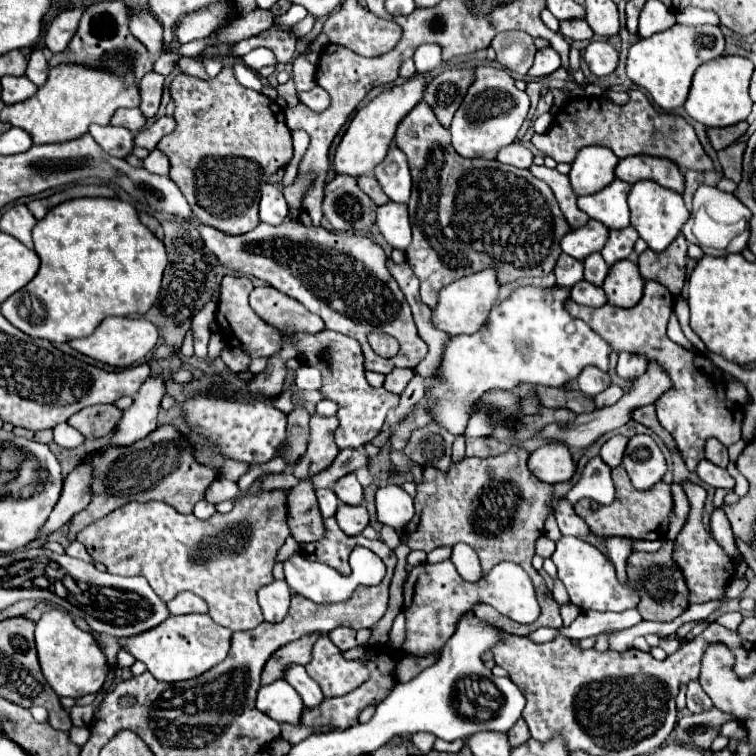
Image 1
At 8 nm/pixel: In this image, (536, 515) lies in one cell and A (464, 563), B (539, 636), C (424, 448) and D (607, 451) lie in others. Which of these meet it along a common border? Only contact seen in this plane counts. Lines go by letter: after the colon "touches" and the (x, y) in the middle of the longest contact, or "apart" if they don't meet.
A: touches (474, 551)
B: touches (544, 626)
C: touches (438, 468)
D: apart

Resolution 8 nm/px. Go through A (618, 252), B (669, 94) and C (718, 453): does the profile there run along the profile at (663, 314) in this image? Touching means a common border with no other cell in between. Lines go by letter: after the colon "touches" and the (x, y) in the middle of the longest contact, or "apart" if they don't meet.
A: apart
B: apart
C: touches (717, 440)

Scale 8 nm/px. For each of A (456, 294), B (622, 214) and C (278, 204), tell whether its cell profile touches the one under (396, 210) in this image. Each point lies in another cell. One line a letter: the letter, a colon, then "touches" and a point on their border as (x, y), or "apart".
A: apart
B: apart
C: apart

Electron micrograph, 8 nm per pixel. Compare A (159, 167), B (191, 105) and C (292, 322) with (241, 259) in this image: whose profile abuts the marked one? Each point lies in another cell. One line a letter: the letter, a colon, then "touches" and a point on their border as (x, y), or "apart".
A: apart
B: touches (227, 232)
C: touches (299, 302)

